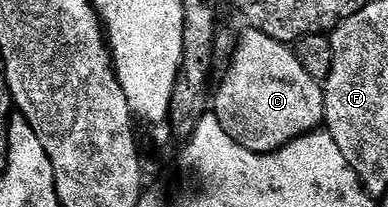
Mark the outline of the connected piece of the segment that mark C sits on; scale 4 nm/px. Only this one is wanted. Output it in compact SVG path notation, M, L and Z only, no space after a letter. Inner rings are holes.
M244 28L235 45L235 54L231 57L231 66L213 93L213 112L225 127L227 134L241 147L254 153L275 153L293 139L314 133L324 124L323 85L297 63L294 52L284 42L265 35L260 29Z

